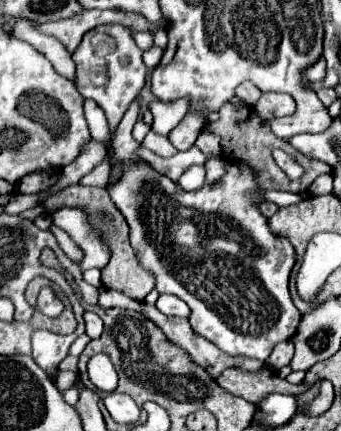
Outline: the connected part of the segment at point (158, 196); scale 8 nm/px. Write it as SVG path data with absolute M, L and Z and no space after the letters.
M132 100L114 132L112 142L116 156L124 160L124 170L122 176L110 186L110 198L130 226L130 242L136 250L138 260L144 268L154 272L156 290L160 294L174 294L190 306L192 314L188 316L188 320L198 336L210 340L214 346L230 356L246 356L266 362L272 348L278 342L290 340L300 322L300 312L292 304L292 296L288 290L290 272L296 264L296 252L292 244L288 240L278 240L270 232L268 220L258 210L258 204L263 199L261 194L257 195L260 189L254 172L244 164L228 164L226 176L214 186L204 184L196 192L184 192L176 182L154 172L148 164L130 162L134 150L140 148L140 144L130 134L138 116L140 100Z

